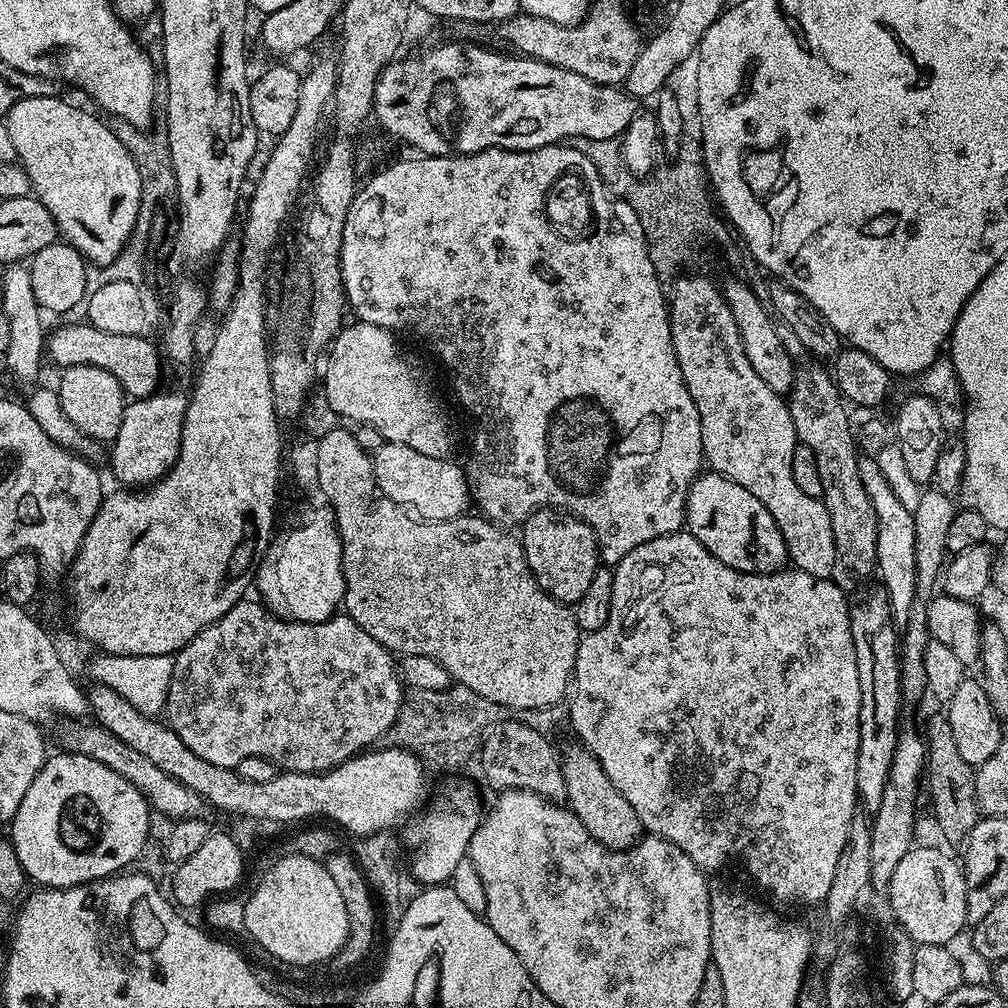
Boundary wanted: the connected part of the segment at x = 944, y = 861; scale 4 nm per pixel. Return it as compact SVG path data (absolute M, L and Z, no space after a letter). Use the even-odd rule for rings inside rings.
M913 846L898 862L894 878L888 883L888 901L895 923L904 929L917 945L951 945L952 939L969 923L964 869L936 848Z

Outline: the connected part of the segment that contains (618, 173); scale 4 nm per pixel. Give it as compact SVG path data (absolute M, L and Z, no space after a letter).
M688 120L688 136L680 136L680 149L669 159L672 161L665 168L657 167L654 174L647 177L644 183L648 184L642 185L640 192L636 192L638 177L625 166L624 159L618 155L616 140L591 140L576 136L570 144L586 154L590 162L594 162L607 187L613 193L616 191L615 195L633 208L645 232L650 258L661 278L672 275L675 277L681 271L680 263L687 258L691 248L708 247L712 252L721 252L734 266L741 263L741 245L734 239L729 225L714 207L706 185L704 145L696 148L696 120Z

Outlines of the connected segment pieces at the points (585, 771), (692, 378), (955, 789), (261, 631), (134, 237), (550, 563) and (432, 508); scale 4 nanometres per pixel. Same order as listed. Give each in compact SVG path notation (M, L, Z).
M573 743L573 748L568 753L563 753L560 766L562 768L562 778L566 782L566 804L572 809L572 813L586 826L590 838L602 842L615 852L621 852L627 848L633 848L637 840L641 839L642 829L638 814L634 814L634 809L622 794L618 794L618 789L614 787L614 782L610 782L606 770L594 754L583 744Z
M683 276L675 281L676 289L670 292L672 341L686 390L690 390L690 398L694 398L694 406L698 406L707 467L730 478L730 482L738 482L738 486L746 486L746 490L750 490L750 494L754 494L754 498L758 498L758 502L770 510L774 522L778 522L789 561L799 571L819 580L827 580L833 575L832 571L835 573L838 568L834 530L830 526L830 514L826 514L823 499L810 498L810 494L805 494L798 487L798 482L794 482L792 467L798 441L789 405L785 397L770 390L770 386L758 378L754 366L750 366L750 358L746 358L742 346L742 334L738 334L734 314L718 284L704 276Z
M943 711L936 712L928 720L928 732L926 731L926 788L932 791L932 812L936 815L936 824L940 832L956 846L963 845L968 839L970 830L982 819L980 805L976 799L976 768L970 762L962 759L962 753L958 751L958 745L954 743L954 730L950 730L950 722Z
M245 598L238 601L230 610L226 610L226 614L218 618L218 622L203 628L186 647L175 653L168 687L166 723L169 728L175 730L178 738L182 738L182 742L186 742L186 746L190 746L190 750L194 750L194 754L198 754L198 758L206 762L214 762L214 766L236 768L238 762L257 756L266 758L271 764L275 764L277 769L285 772L319 774L337 768L352 756L359 756L361 752L379 745L394 726L405 697L406 688L401 681L393 653L383 648L374 638L370 638L370 634L366 634L366 630L362 630L362 626L354 623L347 614L337 614L331 620L323 620L317 624L303 624L297 620L283 620L282 617L269 612L259 599Z
M162 118L155 119L146 129L140 129L133 126L132 123L126 123L124 120L116 120L111 125L111 130L118 138L122 146L130 151L130 156L134 158L134 164L138 167L138 176L142 181L142 198L140 217L136 221L136 229L128 237L124 249L119 252L112 264L105 264L97 267L91 276L86 280L85 297L98 291L99 287L109 282L126 281L131 284L141 285L144 280L144 262L148 250L148 236L146 232L150 228L150 222L147 219L154 206L162 200L168 199L175 193L176 175L173 174L173 164L170 158L169 136L167 121Z
M538 508L524 521L522 531L524 557L538 586L558 603L575 606L582 594L586 594L590 582L594 582L598 567L594 530L569 512L561 512L558 508Z
M402 443L385 444L373 453L372 472L381 495L390 498L404 508L410 508L419 518L426 522L452 520L465 515L471 507L471 489L465 471L448 458L436 459L421 454Z

